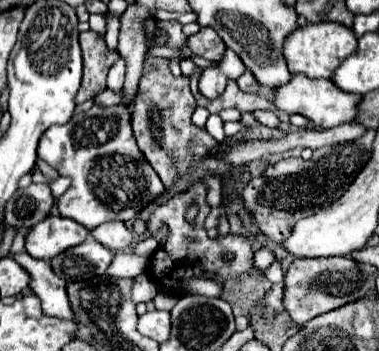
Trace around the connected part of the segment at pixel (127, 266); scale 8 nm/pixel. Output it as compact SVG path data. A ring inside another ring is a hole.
M118 251L106 273L114 275L114 277L136 277L136 275L144 273L146 267L148 267L146 257L138 257L138 255L126 253L126 251Z

